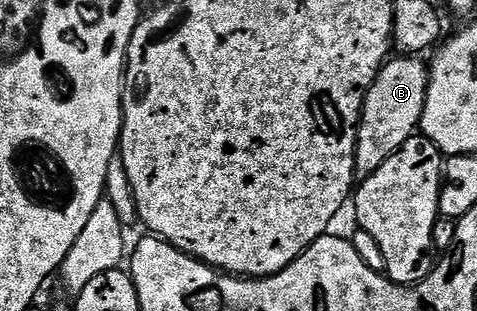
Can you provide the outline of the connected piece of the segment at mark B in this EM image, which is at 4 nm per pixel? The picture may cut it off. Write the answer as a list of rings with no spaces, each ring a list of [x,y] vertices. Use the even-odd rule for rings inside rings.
[[[405,54],[397,58],[399,60],[387,59],[378,72],[376,82],[372,82],[372,86],[366,92],[366,101],[362,107],[362,121],[358,123],[356,166],[354,167],[355,173],[362,178],[371,176],[376,170],[380,170],[380,166],[384,166],[384,162],[388,162],[388,158],[392,158],[392,154],[396,154],[400,146],[404,146],[404,142],[408,142],[415,136],[422,123],[424,102],[430,85],[430,70],[427,61],[418,56]]]

